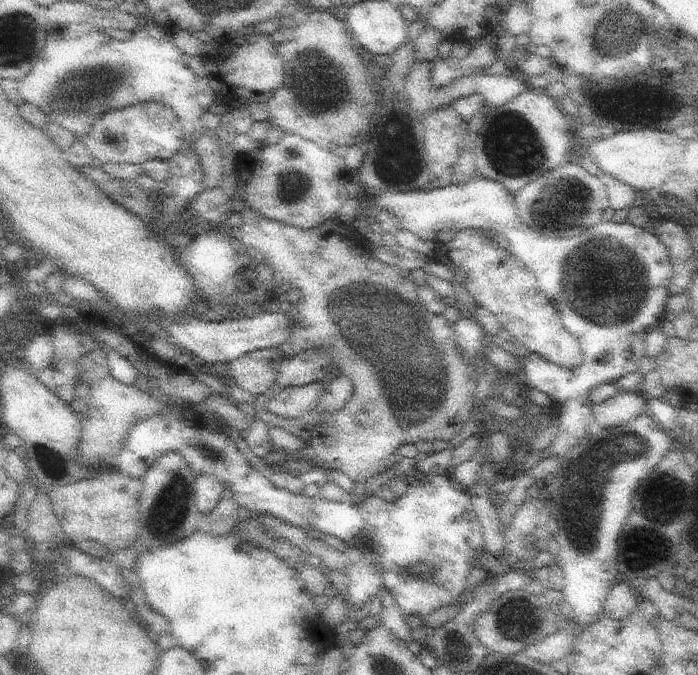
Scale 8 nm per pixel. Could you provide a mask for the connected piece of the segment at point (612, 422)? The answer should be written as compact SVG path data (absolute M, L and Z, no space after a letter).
M618 391L616 395L606 401L593 405L595 424L605 429L612 429L636 420L640 415L649 414L646 398L641 393Z

